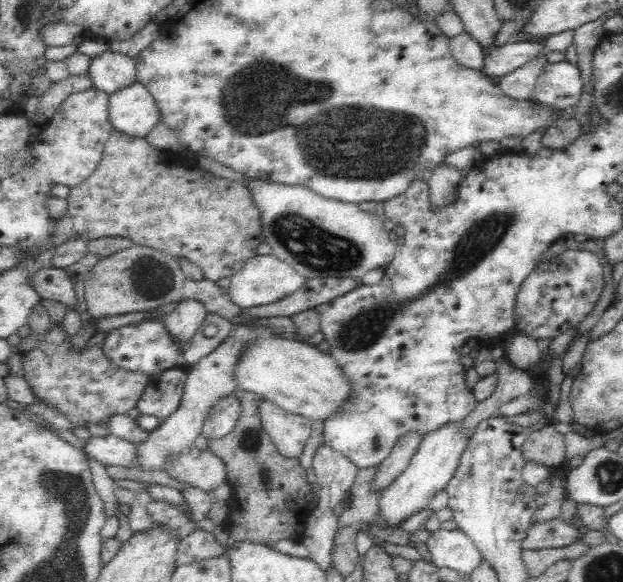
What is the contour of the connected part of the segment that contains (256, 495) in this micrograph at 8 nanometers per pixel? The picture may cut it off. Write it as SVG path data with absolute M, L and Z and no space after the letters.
M237 386L235 398L239 401L241 415L233 431L225 437L209 440L209 449L222 459L227 480L232 487L230 516L224 528L236 542L251 541L272 545L282 539L300 539L303 523L310 514L308 500L305 499L313 485L307 482L306 471L301 468L298 458L287 459L277 454L275 445L262 427L259 407L264 400Z

